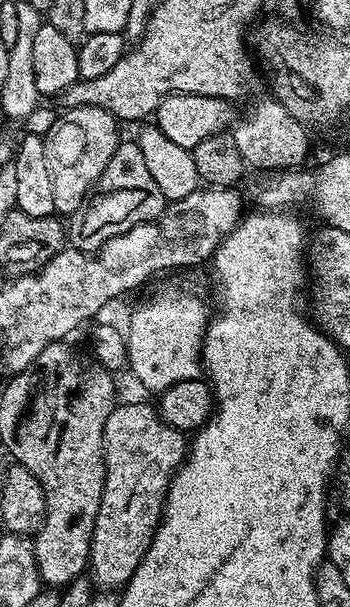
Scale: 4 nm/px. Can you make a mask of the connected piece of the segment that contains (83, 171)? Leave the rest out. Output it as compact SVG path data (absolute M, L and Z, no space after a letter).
M99 106L70 108L65 116L44 136L46 166L50 169L50 183L54 185L56 212L71 214L83 208L90 193L100 180L106 162L114 158L114 150L122 143L121 125L115 116Z

